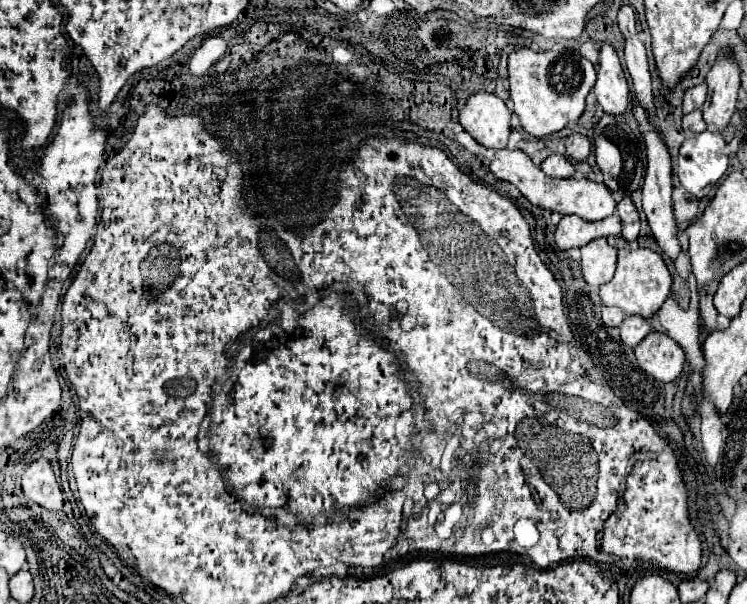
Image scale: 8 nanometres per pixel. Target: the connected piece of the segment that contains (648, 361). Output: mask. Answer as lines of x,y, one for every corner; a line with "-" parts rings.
650,332
638,348
634,348
638,366
660,382
672,382
684,368
684,350
670,336

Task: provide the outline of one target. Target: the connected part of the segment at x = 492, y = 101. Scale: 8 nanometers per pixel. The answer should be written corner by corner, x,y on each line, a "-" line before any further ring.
476,92
466,98
458,118
462,128
484,148
506,148
510,136
510,110
506,104
490,94

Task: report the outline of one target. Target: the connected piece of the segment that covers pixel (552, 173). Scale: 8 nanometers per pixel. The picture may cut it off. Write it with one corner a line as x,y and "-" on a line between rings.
552,154
552,156
548,156
542,164
540,164
540,168
542,168
542,172
546,174
546,176
550,176
550,178
570,178
570,176
574,176
574,166
572,166
572,162
570,160
566,160
564,156
560,156
560,154

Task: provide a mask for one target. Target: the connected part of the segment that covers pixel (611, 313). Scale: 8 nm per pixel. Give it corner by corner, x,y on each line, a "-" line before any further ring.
602,308
602,320
606,326
620,326
620,322
624,320
624,314
618,308

